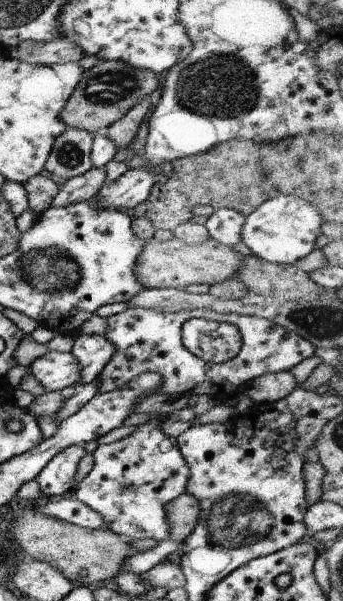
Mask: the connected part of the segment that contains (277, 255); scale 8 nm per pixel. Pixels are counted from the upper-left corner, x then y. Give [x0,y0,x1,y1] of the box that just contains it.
[241,195,323,264]

